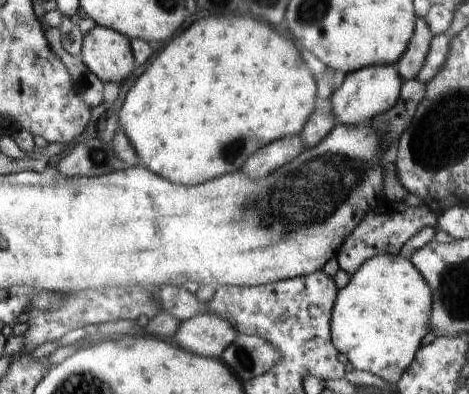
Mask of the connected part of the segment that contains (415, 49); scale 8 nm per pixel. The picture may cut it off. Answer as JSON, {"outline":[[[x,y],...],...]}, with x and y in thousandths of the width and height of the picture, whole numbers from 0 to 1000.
{"outline":[[[891,41],[870,122],[842,162],[844,178],[849,178],[849,188],[859,206],[885,201],[891,193],[900,168],[904,168],[908,142],[913,142],[921,96],[921,81],[908,66],[904,41]]]}

